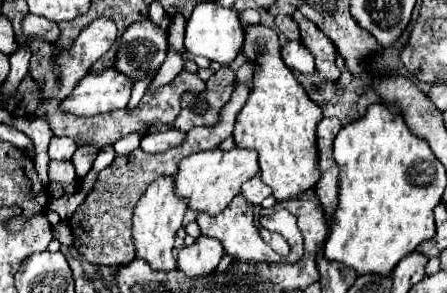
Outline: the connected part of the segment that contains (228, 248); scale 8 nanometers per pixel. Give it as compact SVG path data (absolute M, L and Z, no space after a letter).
M237 194L231 204L219 214L219 216L209 216L209 214L199 214L197 224L201 226L201 232L209 238L217 238L223 244L225 254L229 254L237 262L267 262L267 264L277 264L283 262L279 254L275 254L257 234L257 228L253 224L253 204L247 202L241 194Z

